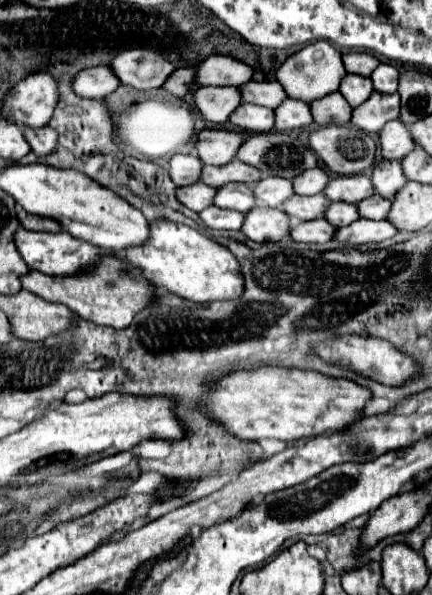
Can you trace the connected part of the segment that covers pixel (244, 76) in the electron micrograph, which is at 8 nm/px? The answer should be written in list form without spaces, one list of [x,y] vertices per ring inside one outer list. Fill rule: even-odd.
[[[210,55],[196,67],[198,85],[234,85],[240,87],[252,79],[252,67],[228,55]]]

